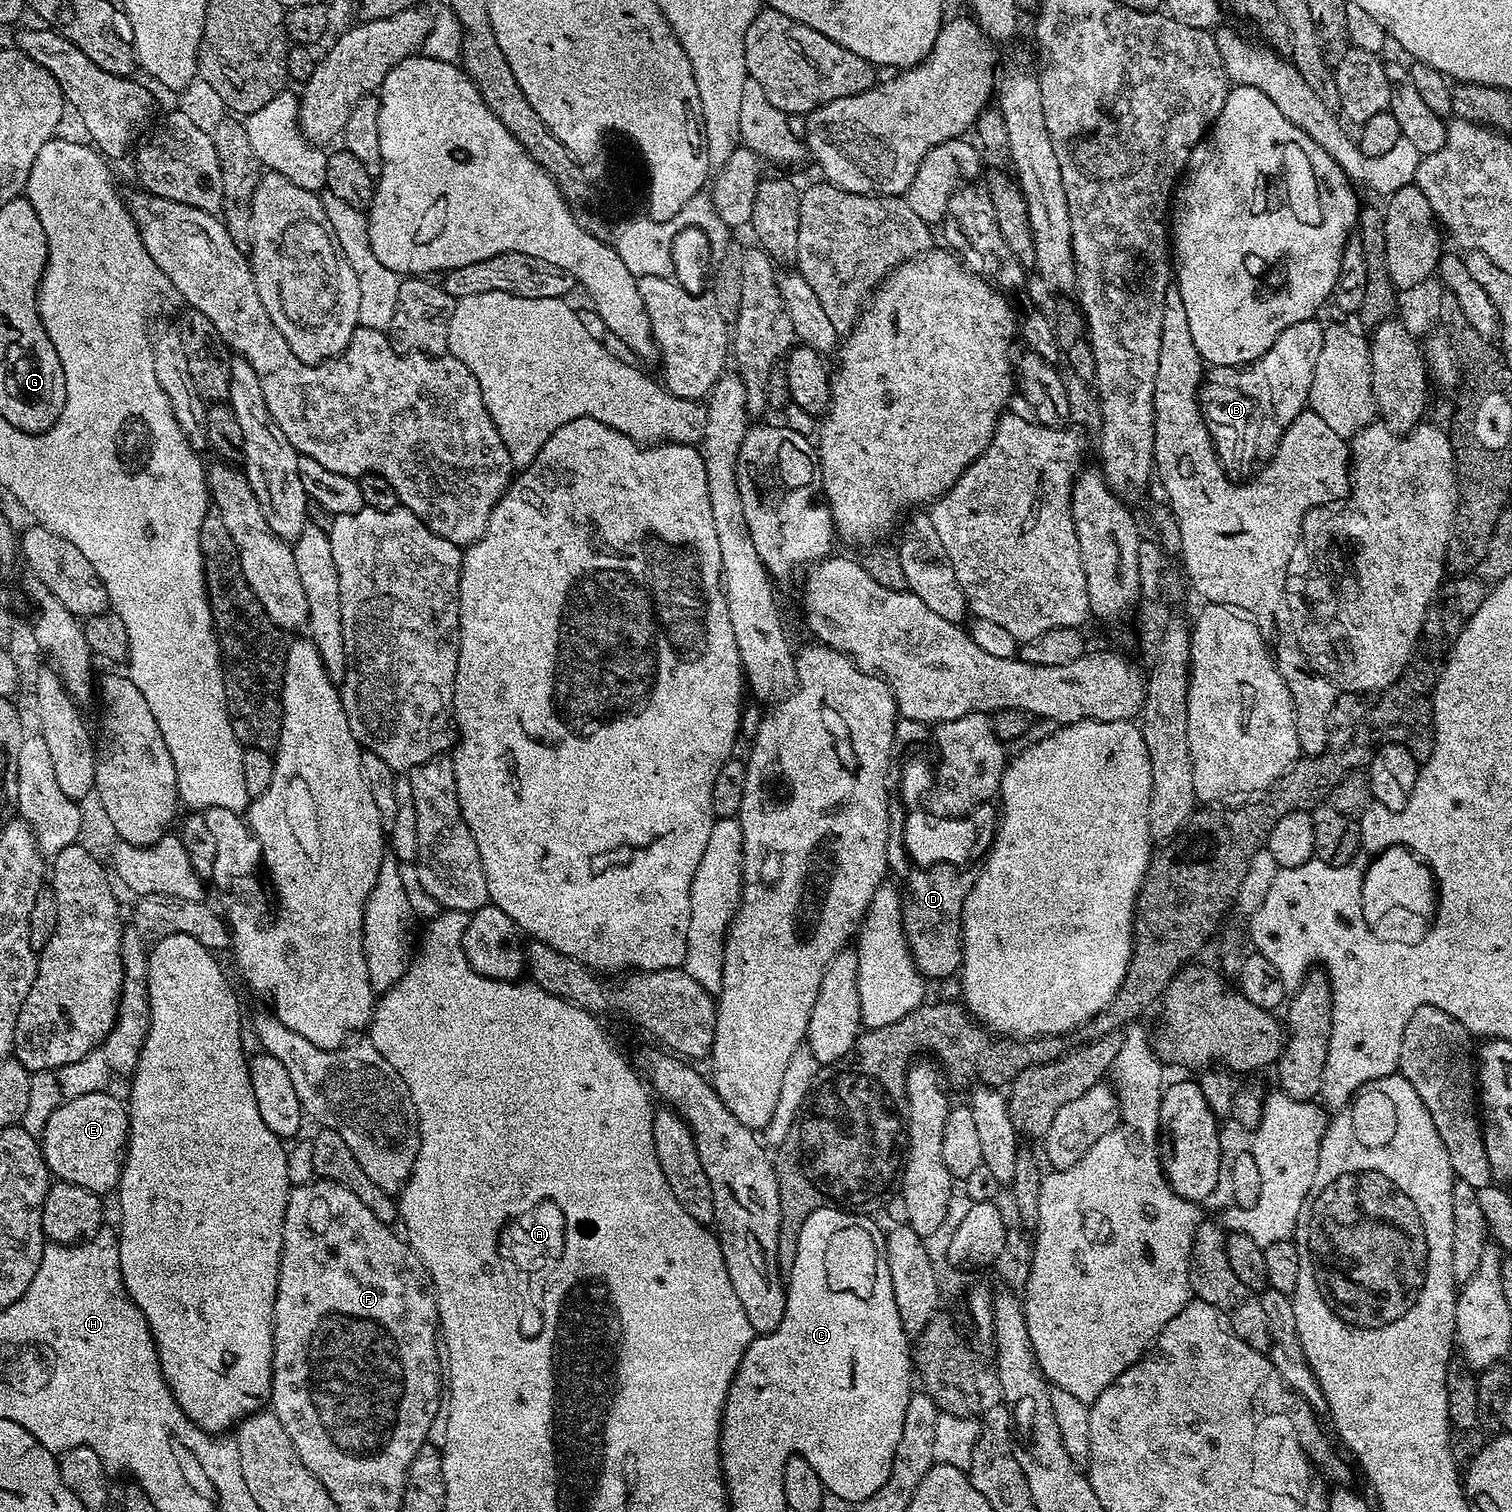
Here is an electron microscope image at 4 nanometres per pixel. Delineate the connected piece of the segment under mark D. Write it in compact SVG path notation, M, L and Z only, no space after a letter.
M916 866L909 871L906 877L908 892L906 890L906 899L903 901L905 938L917 970L929 981L939 982L948 976L955 976L964 967L964 931L960 919L962 918L964 899L971 890L974 879L973 873L964 871L968 870L957 871L952 866Z

